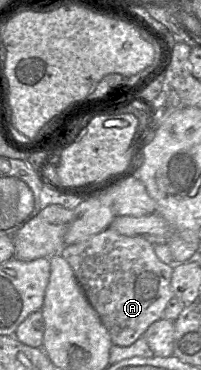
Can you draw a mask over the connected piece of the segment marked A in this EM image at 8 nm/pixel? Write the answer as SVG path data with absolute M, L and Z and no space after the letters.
M109 227L86 240L64 246L60 254L73 269L88 301L99 315L114 345L122 347L132 345L152 323L162 318L168 302L174 297L171 288L173 268L156 256L154 244L144 237L122 235Z

